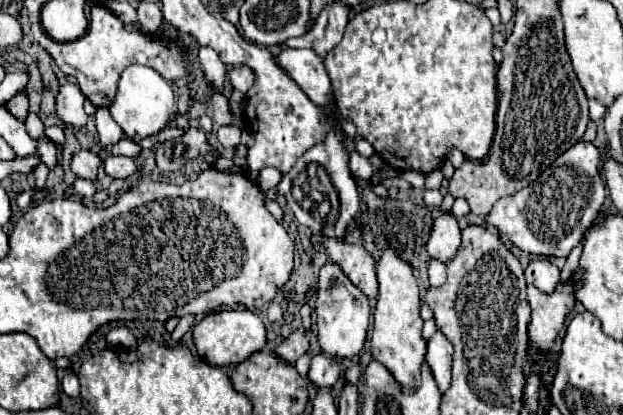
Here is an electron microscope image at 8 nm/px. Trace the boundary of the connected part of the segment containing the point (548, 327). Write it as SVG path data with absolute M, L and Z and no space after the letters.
M573 282L559 284L551 296L539 292L533 284L527 284L527 298L533 310L529 324L529 348L547 352L557 346L563 322L575 304L573 292Z

